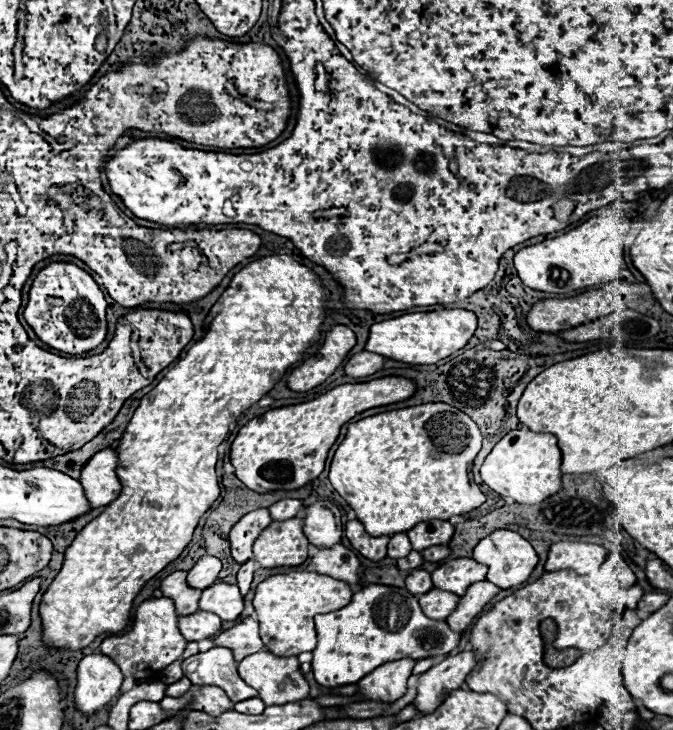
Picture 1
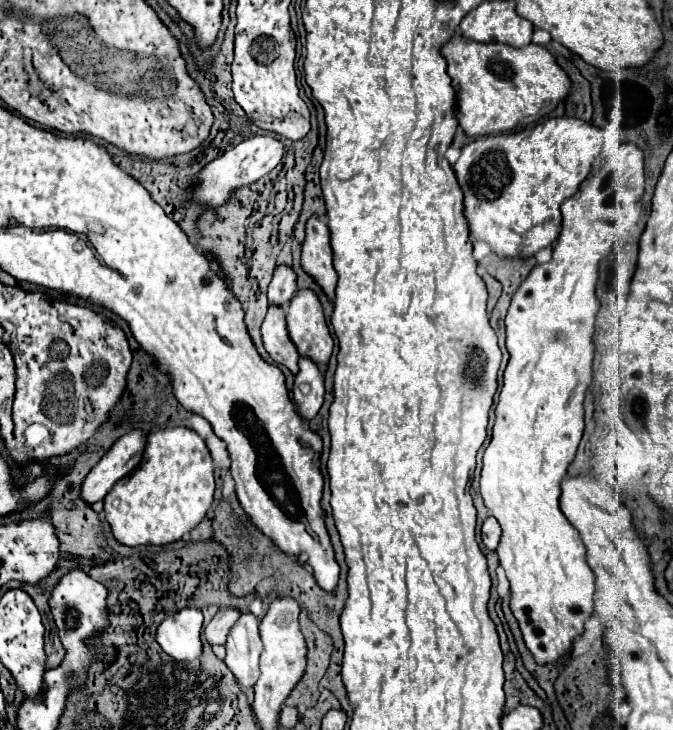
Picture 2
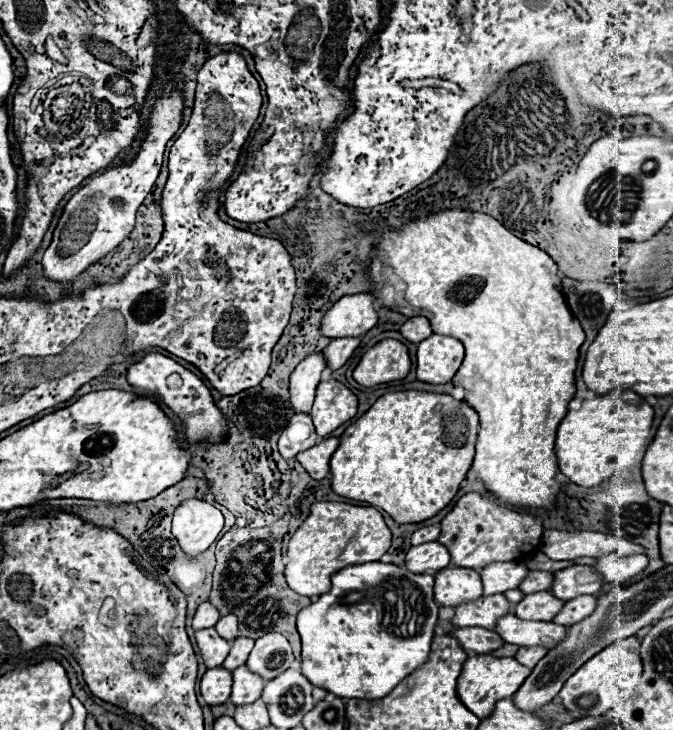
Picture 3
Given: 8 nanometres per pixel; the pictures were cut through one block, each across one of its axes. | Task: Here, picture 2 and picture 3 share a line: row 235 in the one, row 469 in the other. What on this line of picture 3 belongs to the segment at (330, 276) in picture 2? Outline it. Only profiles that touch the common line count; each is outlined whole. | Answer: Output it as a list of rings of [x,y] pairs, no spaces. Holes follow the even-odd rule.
[[[336,436],[326,438],[322,442],[318,442],[316,446],[298,452],[296,458],[314,480],[322,480],[330,474],[328,462],[330,462],[330,456],[334,454],[334,450],[338,448],[338,442],[340,442],[340,438],[336,438]]]

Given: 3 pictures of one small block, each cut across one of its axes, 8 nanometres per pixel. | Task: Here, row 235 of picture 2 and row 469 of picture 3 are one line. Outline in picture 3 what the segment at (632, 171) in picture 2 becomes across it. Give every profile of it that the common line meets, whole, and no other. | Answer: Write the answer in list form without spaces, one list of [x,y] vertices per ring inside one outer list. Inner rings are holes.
[[[618,390],[606,396],[584,400],[580,410],[570,410],[558,426],[556,456],[558,466],[570,482],[592,488],[610,480],[616,472],[628,468],[640,468],[644,458],[644,446],[650,436],[654,410],[652,406],[632,390]]]

